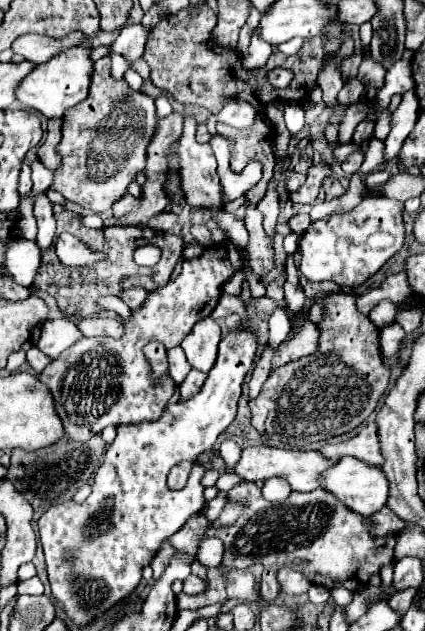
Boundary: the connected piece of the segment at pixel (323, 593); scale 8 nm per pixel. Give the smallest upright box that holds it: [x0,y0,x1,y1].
[307,585,329,605]

